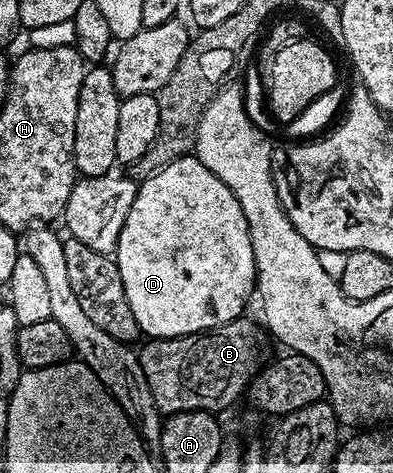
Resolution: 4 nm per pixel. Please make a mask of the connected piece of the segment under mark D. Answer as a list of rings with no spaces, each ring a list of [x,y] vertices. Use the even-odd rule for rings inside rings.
[[[193,154],[180,157],[172,161],[172,165],[160,169],[152,177],[141,180],[138,183],[138,192],[132,201],[132,209],[128,209],[128,217],[124,221],[124,229],[120,229],[118,238],[118,250],[116,262],[120,269],[120,281],[124,281],[124,293],[128,297],[128,305],[132,305],[132,317],[136,317],[136,325],[143,336],[150,339],[171,339],[181,335],[199,335],[202,331],[211,331],[225,323],[231,323],[233,319],[239,318],[246,307],[246,302],[252,299],[256,291],[256,261],[252,253],[252,237],[248,233],[248,225],[244,221],[244,209],[236,201],[232,189],[212,173]]]

